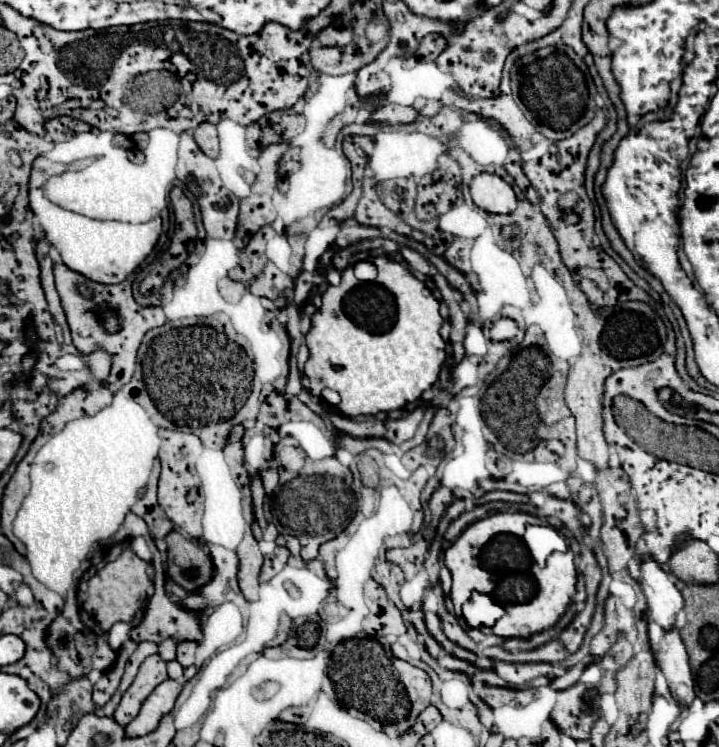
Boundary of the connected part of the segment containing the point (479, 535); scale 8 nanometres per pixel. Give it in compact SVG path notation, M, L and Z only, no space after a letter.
M504 512L476 520L444 554L444 564L452 574L450 598L458 616L460 606L474 590L492 594L506 608L506 614L492 628L482 628L482 632L492 632L504 638L530 638L532 634L552 628L576 594L578 572L572 550L550 554L546 566L538 566L530 558L522 540L526 524L540 524L540 518L526 512Z

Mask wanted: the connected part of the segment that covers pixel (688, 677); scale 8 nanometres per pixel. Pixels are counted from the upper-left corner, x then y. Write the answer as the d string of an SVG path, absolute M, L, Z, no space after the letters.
M678 632L664 634L664 640L660 644L660 654L658 654L658 666L668 680L672 698L680 706L690 706L692 700L696 698L694 680L688 666L688 654Z

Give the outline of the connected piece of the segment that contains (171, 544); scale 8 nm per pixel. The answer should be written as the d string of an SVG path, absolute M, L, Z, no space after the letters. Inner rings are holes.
M178 532L168 534L168 576L186 592L198 592L212 580L214 564L208 552L196 542L186 540Z

